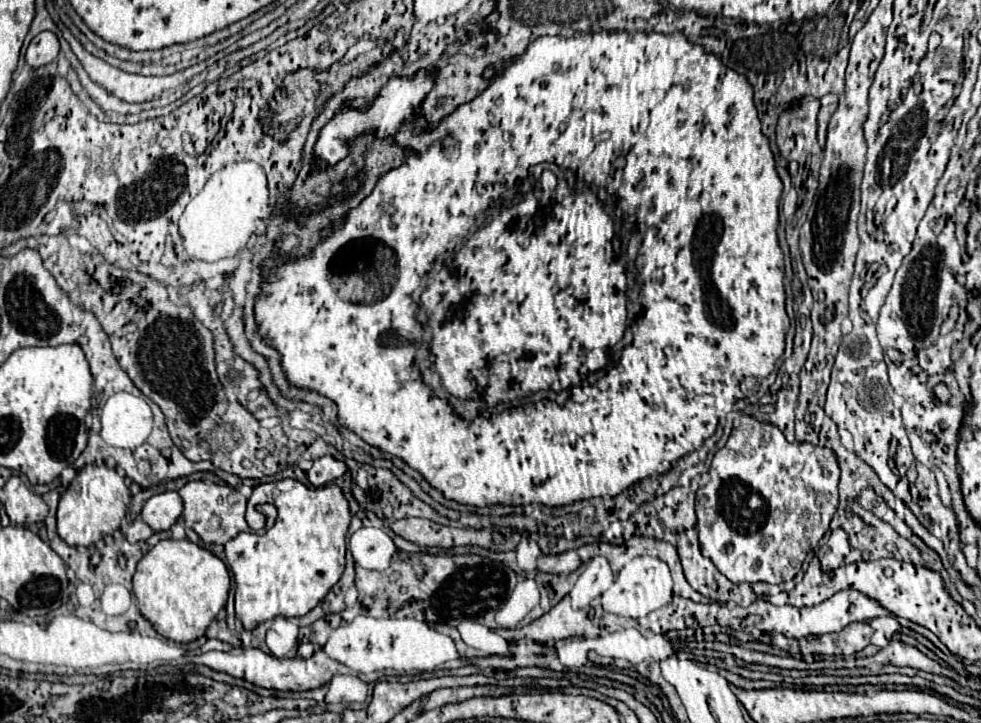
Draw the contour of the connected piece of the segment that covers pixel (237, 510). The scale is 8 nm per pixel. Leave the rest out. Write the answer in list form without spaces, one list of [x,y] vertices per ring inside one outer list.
[[[201,480],[187,482],[179,496],[185,504],[183,522],[193,528],[209,544],[225,544],[229,538],[235,538],[239,532],[253,532],[245,520],[245,496],[227,484],[205,484]]]

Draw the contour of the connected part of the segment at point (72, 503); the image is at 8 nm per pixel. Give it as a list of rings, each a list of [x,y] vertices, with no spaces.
[[[105,464],[83,466],[59,500],[57,528],[61,540],[65,540],[69,546],[91,546],[99,538],[113,534],[121,524],[129,502],[131,492],[125,478],[119,476],[115,468],[107,468]]]

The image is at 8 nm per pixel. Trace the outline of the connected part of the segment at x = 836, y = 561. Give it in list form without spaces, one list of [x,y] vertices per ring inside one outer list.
[[[835,528],[829,540],[819,548],[817,558],[821,560],[821,568],[829,572],[829,570],[835,570],[847,554],[849,554],[849,536],[845,530]]]

